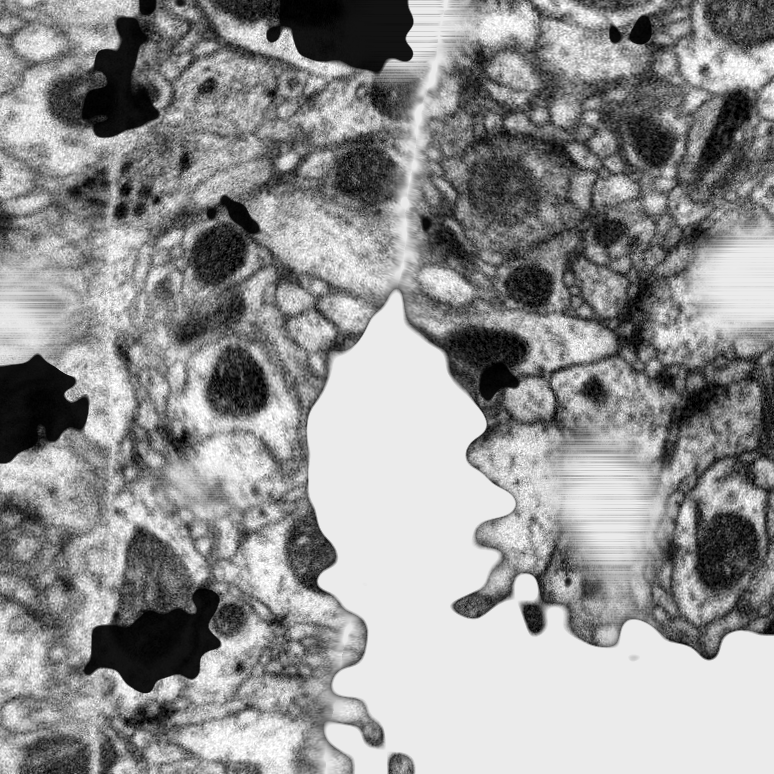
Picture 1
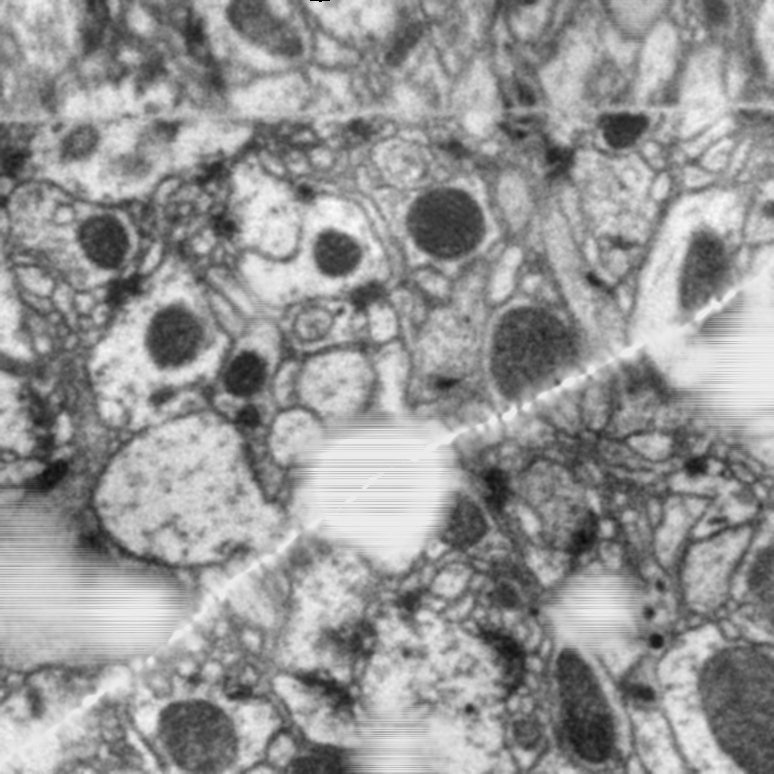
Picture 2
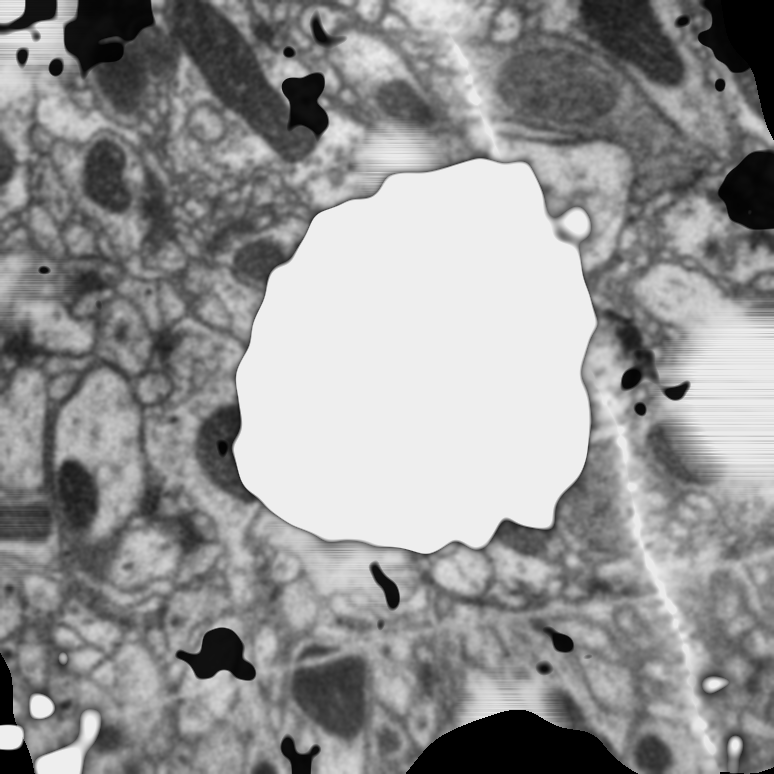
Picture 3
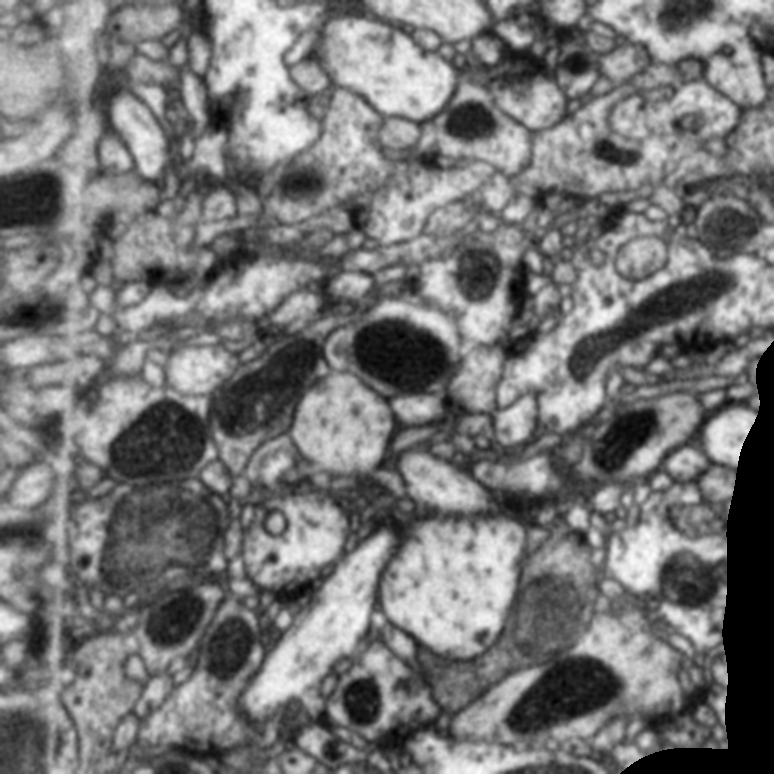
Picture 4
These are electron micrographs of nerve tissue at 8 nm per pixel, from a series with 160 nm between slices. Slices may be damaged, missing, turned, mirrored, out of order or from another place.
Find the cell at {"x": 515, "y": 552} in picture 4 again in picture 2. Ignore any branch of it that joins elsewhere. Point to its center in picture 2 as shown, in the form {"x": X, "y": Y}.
{"x": 183, "y": 495}

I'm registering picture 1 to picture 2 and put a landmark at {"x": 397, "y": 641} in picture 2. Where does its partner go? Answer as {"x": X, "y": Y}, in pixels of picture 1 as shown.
{"x": 652, "y": 340}

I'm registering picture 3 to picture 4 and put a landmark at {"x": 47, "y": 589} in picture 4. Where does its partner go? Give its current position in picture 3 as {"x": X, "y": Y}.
{"x": 692, "y": 587}

